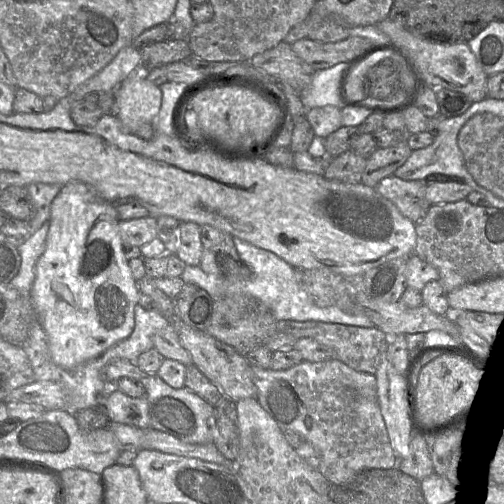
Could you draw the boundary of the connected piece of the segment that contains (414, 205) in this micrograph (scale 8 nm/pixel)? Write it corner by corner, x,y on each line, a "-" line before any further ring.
390,175
382,179
375,189
390,200
404,217
417,223
431,206
425,197
426,182
430,181
405,181

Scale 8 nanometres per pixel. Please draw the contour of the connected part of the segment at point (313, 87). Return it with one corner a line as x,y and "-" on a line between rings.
339,63
313,73
310,85
300,93
306,110
328,105
342,109
350,105
342,97
343,72
346,67
346,63

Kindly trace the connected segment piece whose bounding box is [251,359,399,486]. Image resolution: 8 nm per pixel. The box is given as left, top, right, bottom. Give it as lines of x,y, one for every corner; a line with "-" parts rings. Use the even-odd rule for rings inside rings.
330,359
323,362
311,363
302,361
296,366
285,371
264,369
256,365
251,365
253,382
257,388
256,399
264,411
276,422
282,431
293,431
298,433
303,439
310,443
320,454
320,465
318,470
333,486
347,484
363,469
394,469
398,467
399,458
393,451
380,407
377,401
377,388
375,375
358,372
337,359

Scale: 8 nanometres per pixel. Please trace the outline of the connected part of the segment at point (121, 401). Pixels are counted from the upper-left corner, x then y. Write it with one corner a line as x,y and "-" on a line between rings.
111,390
103,399
111,423
149,428
148,404
146,398
132,398
119,390

